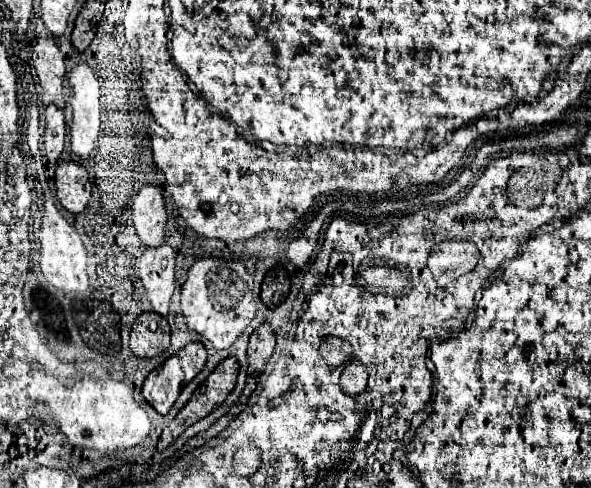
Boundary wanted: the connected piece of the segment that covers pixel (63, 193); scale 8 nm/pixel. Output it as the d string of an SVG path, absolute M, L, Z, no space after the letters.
M61 161L55 171L57 199L69 213L81 213L91 198L89 173L73 161Z

